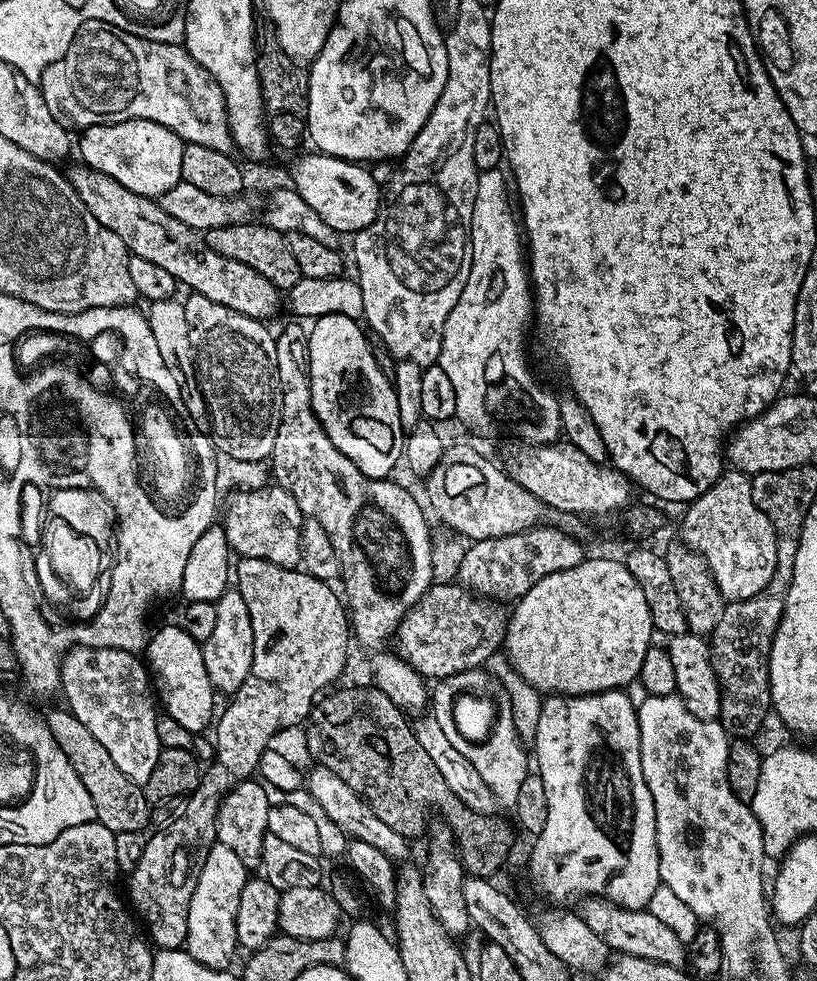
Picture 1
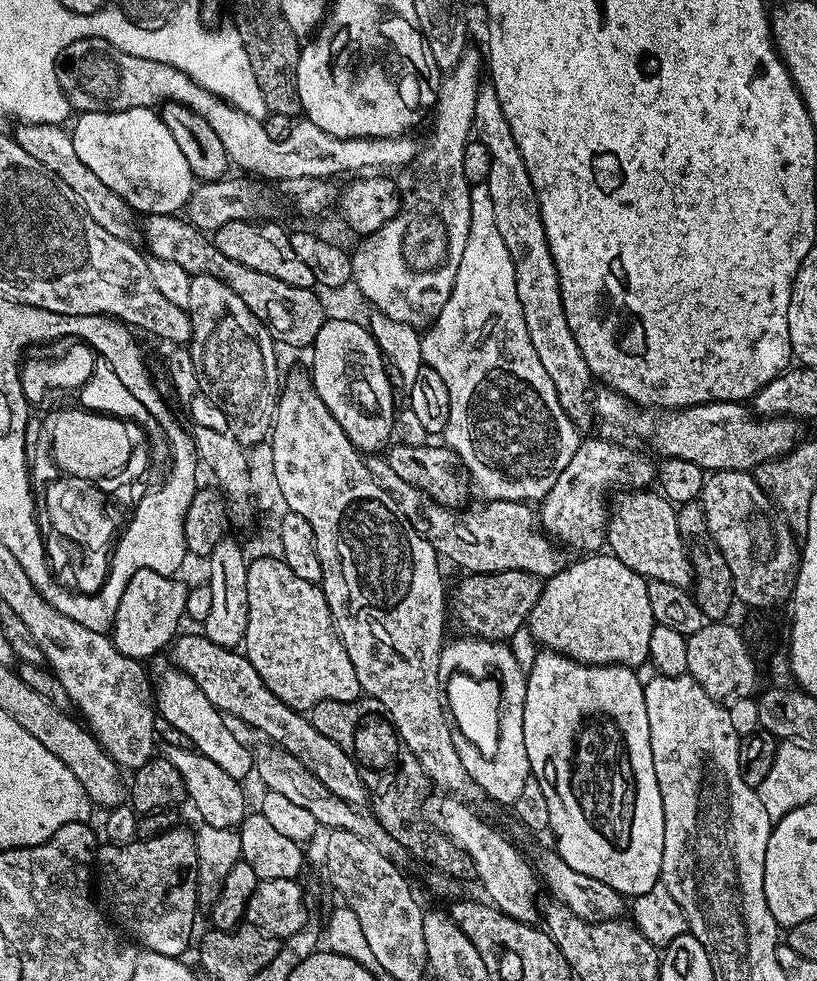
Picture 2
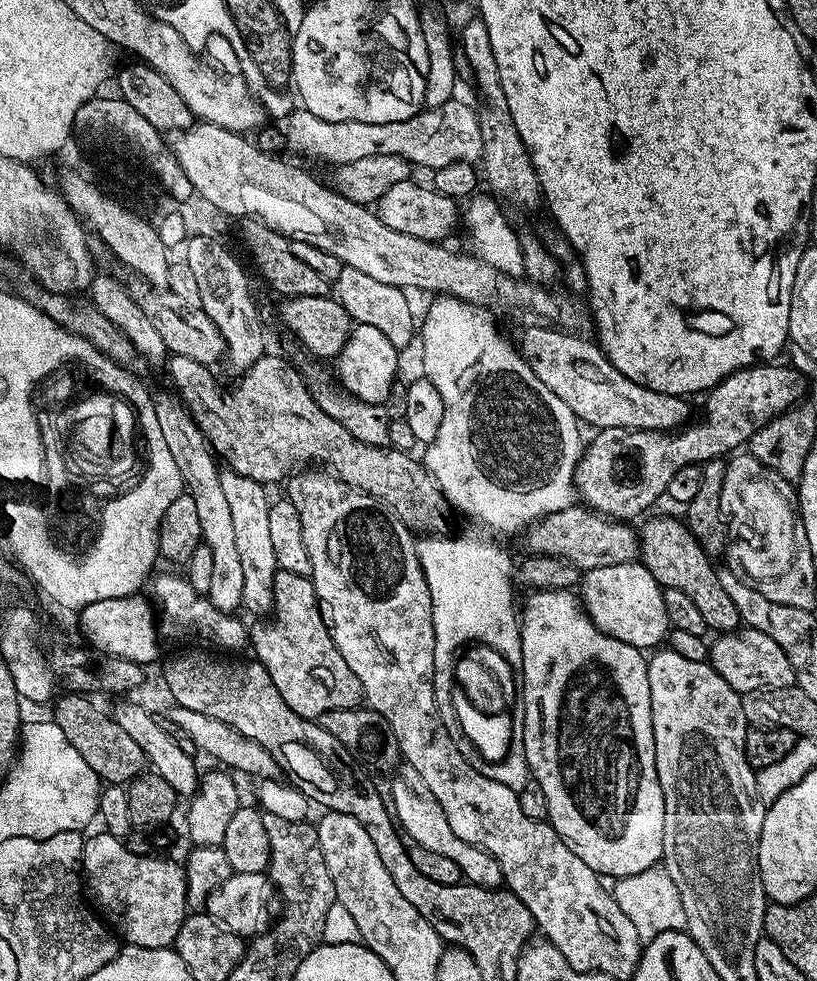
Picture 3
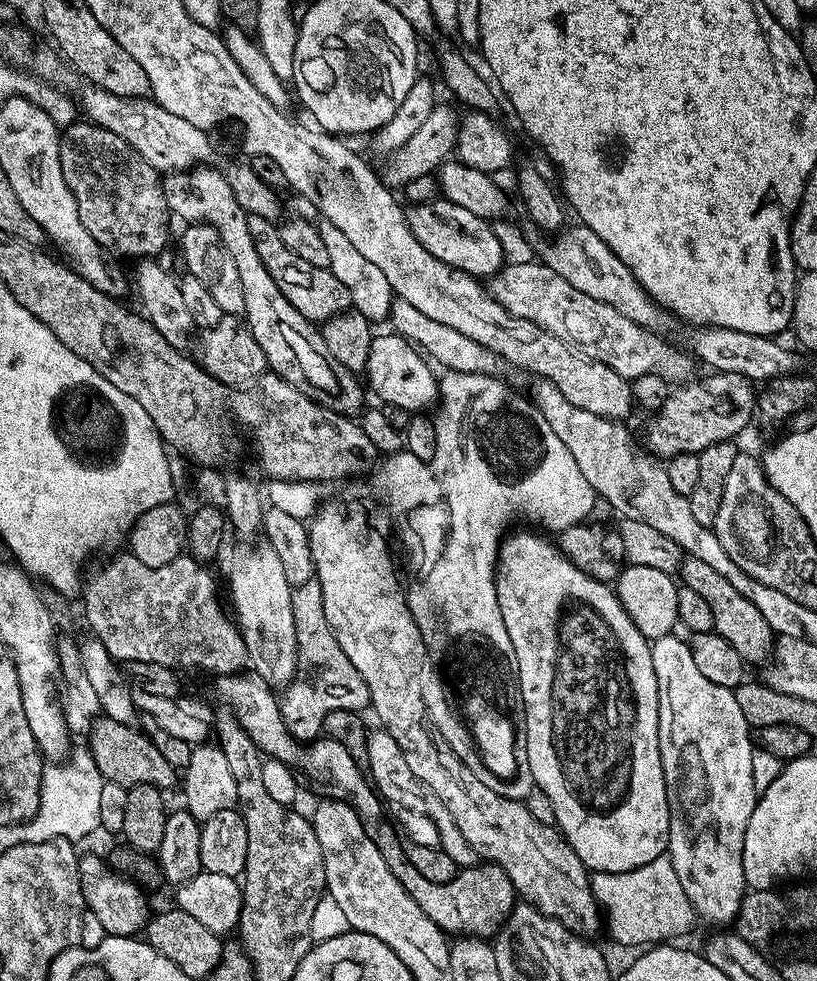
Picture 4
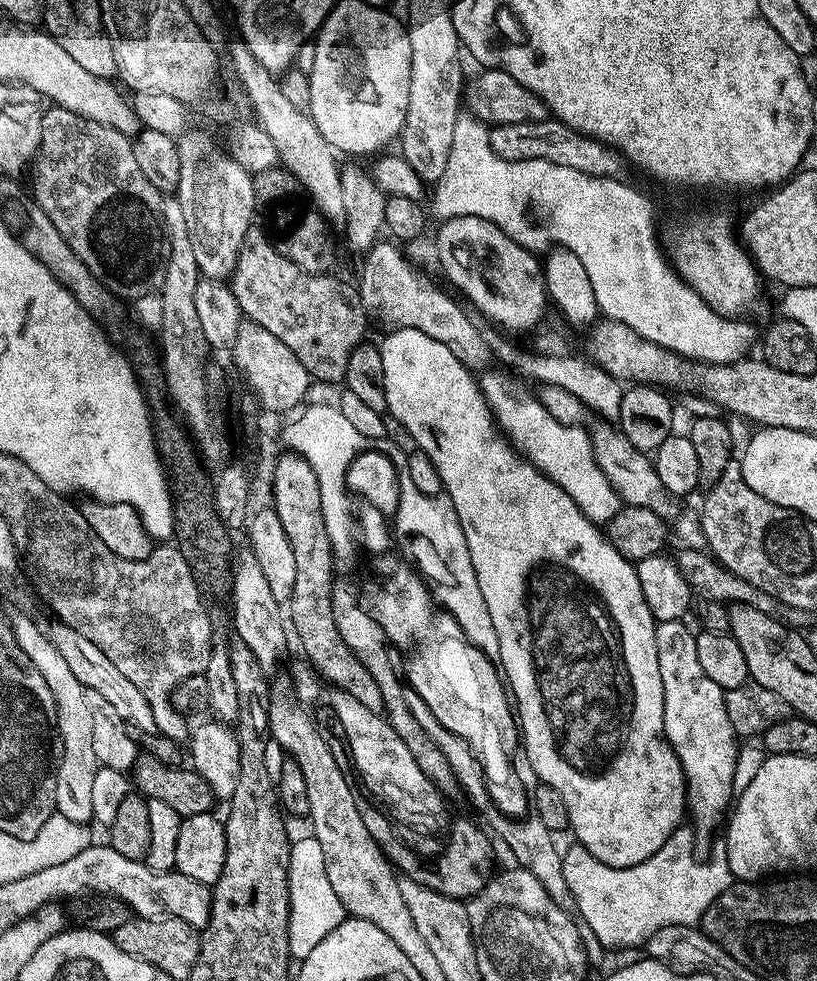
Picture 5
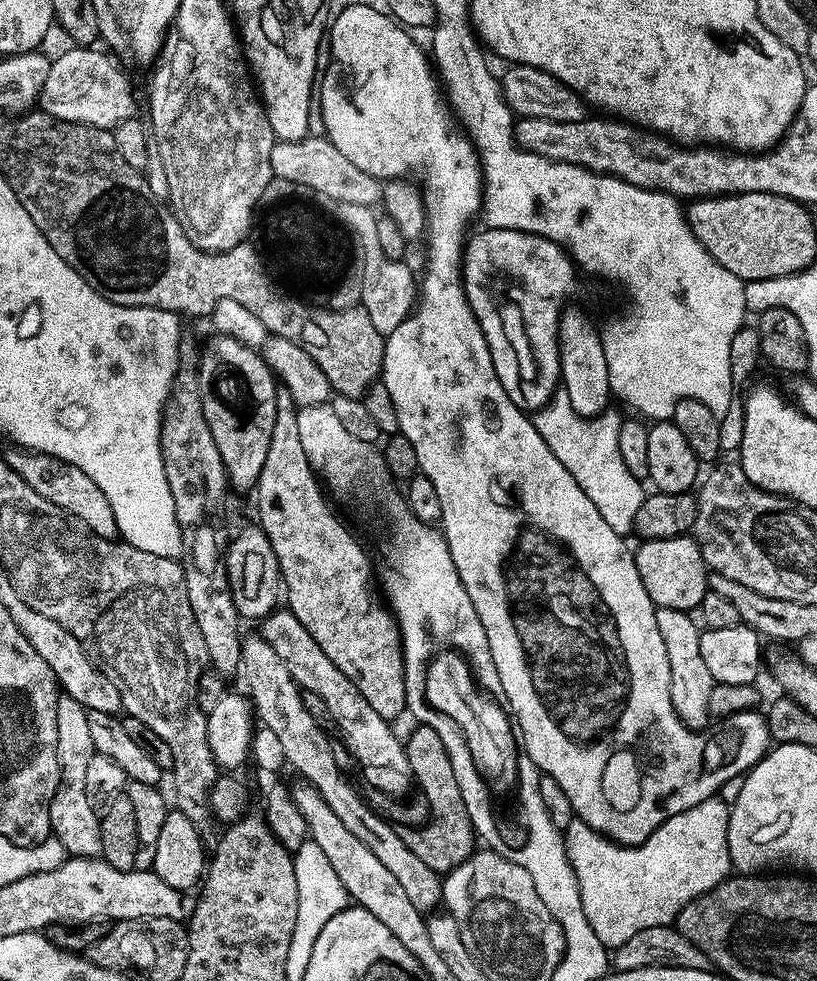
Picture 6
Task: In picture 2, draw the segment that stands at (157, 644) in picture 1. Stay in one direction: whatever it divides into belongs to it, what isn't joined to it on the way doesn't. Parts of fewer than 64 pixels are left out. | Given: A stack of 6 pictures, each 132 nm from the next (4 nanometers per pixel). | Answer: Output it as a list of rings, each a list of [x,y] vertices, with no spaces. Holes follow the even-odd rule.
[[[159,654],[149,659],[148,673],[153,683],[154,706],[157,713],[166,718],[176,730],[190,738],[193,749],[213,761],[235,780],[245,781],[254,769],[253,751],[236,738],[233,730],[224,723],[223,713],[213,706],[206,694],[202,694],[192,676],[185,674],[171,659]]]

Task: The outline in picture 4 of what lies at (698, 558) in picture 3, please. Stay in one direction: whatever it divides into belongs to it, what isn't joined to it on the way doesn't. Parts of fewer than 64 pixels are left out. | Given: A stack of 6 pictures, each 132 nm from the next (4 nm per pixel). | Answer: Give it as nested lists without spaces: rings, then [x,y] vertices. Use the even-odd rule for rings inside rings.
[[[688,556],[680,565],[678,571],[679,579],[683,587],[695,590],[698,595],[714,610],[714,631],[722,638],[728,639],[730,645],[738,650],[738,654],[744,660],[745,665],[752,666],[759,660],[767,661],[774,652],[774,633],[772,627],[762,618],[762,613],[750,602],[750,598],[742,598],[718,570],[713,570],[707,562],[702,562],[698,558]]]

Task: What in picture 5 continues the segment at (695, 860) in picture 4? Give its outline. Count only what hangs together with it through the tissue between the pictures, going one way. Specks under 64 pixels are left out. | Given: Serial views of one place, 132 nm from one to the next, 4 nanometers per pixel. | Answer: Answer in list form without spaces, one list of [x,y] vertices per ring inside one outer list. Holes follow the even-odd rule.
[[[662,620],[657,623],[658,670],[662,674],[662,690],[664,691],[664,736],[684,771],[687,815],[690,820],[692,816],[693,822],[691,823],[703,833],[702,831],[710,831],[720,819],[721,823],[733,803],[732,787],[734,786],[738,737],[730,722],[730,714],[726,714],[725,690],[720,688],[713,679],[708,678],[706,671],[702,670],[695,645],[697,633],[688,629],[686,625],[684,620]]]

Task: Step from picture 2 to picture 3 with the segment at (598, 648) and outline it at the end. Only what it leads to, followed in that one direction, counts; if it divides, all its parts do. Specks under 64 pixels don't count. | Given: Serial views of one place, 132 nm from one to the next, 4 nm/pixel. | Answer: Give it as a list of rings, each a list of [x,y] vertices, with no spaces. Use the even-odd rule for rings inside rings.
[[[631,562],[585,571],[578,585],[578,596],[592,624],[610,638],[618,638],[618,642],[652,650],[663,645],[669,635],[664,589],[644,564]]]

